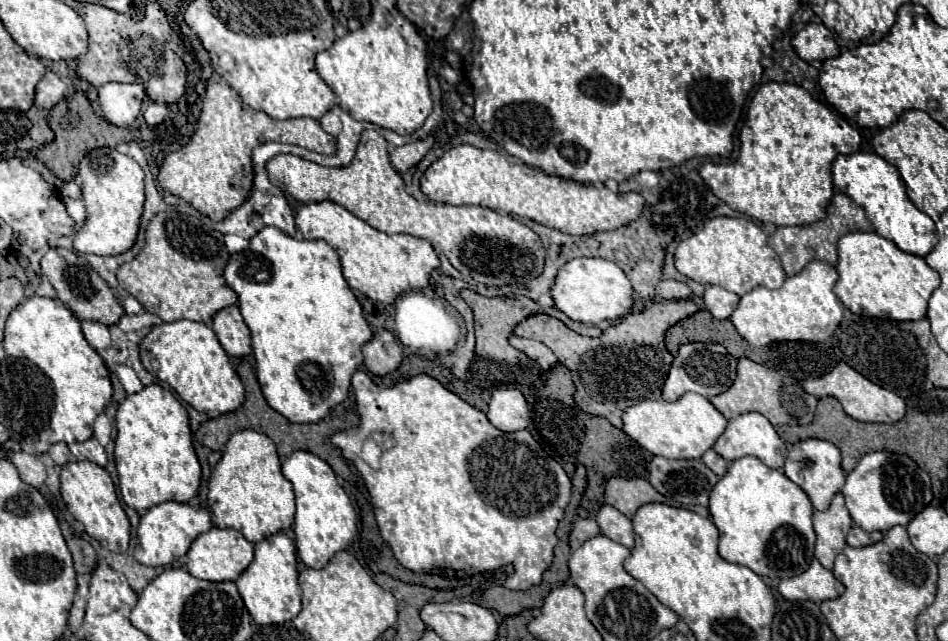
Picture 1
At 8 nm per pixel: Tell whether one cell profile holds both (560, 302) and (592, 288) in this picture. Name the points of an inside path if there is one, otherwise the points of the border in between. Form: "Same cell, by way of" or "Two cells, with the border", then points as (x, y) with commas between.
Same cell, by way of (576, 293)

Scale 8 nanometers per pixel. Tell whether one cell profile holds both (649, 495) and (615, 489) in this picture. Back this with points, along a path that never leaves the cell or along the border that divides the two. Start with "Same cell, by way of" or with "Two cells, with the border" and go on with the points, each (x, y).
Same cell, by way of (632, 490)

